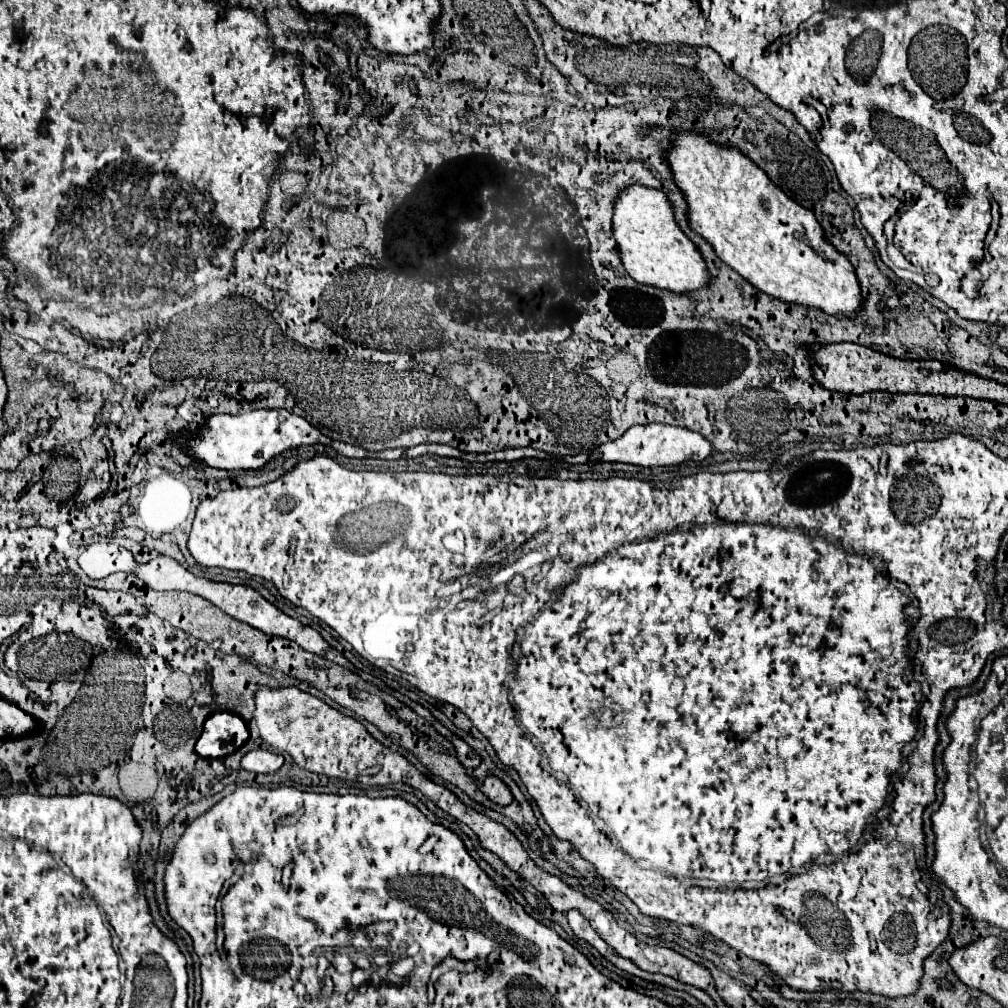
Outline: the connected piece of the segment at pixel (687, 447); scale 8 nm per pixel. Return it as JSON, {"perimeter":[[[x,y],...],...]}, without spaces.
{"perimeter":[[[650,423],[650,425],[636,425],[624,433],[624,437],[618,437],[616,441],[608,441],[598,447],[600,461],[610,463],[632,463],[640,467],[668,467],[668,465],[680,465],[686,461],[700,462],[712,453],[712,445],[696,431],[664,425],[664,423]]]}

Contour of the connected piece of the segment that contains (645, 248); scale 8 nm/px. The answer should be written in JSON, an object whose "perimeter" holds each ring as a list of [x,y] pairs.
{"perimeter":[[[628,185],[614,201],[612,233],[620,249],[620,261],[638,283],[668,289],[672,293],[692,293],[710,281],[706,263],[696,245],[680,231],[672,215],[672,205],[658,189]]]}

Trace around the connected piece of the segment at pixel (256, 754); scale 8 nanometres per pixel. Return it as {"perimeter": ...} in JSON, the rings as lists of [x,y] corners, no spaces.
{"perimeter":[[[256,749],[248,751],[242,757],[242,767],[252,773],[274,773],[282,767],[284,757],[278,753],[268,753],[266,749]]]}

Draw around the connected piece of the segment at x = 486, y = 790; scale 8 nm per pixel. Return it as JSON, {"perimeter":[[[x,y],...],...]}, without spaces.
{"perimeter":[[[488,775],[482,783],[480,783],[480,791],[498,805],[508,805],[512,801],[512,793],[508,791],[508,787],[494,775]]]}

